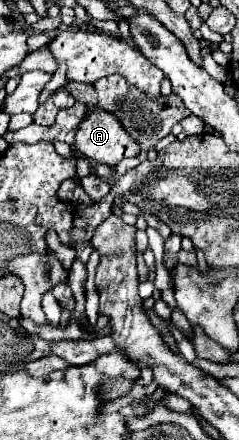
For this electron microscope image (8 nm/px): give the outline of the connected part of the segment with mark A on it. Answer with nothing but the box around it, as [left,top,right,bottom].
[74,105,140,167]

